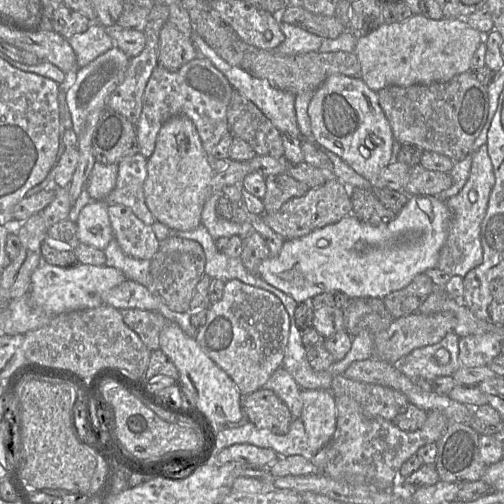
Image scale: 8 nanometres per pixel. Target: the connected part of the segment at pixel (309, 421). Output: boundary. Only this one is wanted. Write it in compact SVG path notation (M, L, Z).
M302 389L301 419L312 455L327 445L336 430L337 411L333 394L327 390Z

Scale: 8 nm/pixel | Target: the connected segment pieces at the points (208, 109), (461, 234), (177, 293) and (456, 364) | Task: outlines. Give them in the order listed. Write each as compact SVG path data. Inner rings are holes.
M199 56L185 63L177 71L171 72L157 65L145 88L143 106L139 120L135 124L139 152L147 159L152 155L158 132L171 117L183 115L195 124L208 162L213 169L215 158L213 149L221 138L229 132L227 109L234 88L226 76L206 57Z
M483 144L474 154L470 175L459 193L446 201L451 212L451 222L447 239L440 250L437 268L451 276L465 275L483 261L481 244L481 224L486 215L490 193L495 184L492 161L488 154L487 144Z
M169 236L160 243L158 252L151 259L150 273L157 294L172 311L190 311L194 289L205 275L206 258L202 246L192 240Z
M451 331L436 344L414 349L397 367L410 379L423 378L432 381L440 376L452 376L461 367L459 338L454 331ZM441 348L450 353L450 361L445 365L439 364L434 358L436 351Z

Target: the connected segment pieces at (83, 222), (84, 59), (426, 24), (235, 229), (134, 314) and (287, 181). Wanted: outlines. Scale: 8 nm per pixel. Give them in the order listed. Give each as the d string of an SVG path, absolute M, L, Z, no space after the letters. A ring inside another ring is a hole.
M92 201L79 213L76 221L80 243L105 250L113 239L113 231L108 215L108 205L104 201Z
M91 22L88 29L68 39L73 48L79 67L83 67L99 55L114 47L114 40L107 28L98 22Z
M418 13L403 22L383 23L376 30L358 38L354 52L361 67L361 79L370 90L378 92L388 86L408 87L443 83L473 70L471 61L480 43L481 32L470 27L463 18L433 20Z
M221 191L213 193L205 202L201 213L201 224L205 226L214 240L221 237L230 238L238 235L245 238L250 232L255 231L250 222L236 223L219 219L216 215L216 205L221 197Z
M135 308L122 309L120 312L125 324L140 337L149 350L160 349L159 335L166 322L169 322L161 313Z
M287 173L270 175L265 178L266 193L262 199L265 213L274 213L288 200L305 195L309 187Z

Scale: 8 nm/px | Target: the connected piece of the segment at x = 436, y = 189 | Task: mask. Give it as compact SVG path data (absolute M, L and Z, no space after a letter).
M420 164L412 167L410 177L403 192L408 196L431 195L437 196L452 185L450 173L431 171Z

